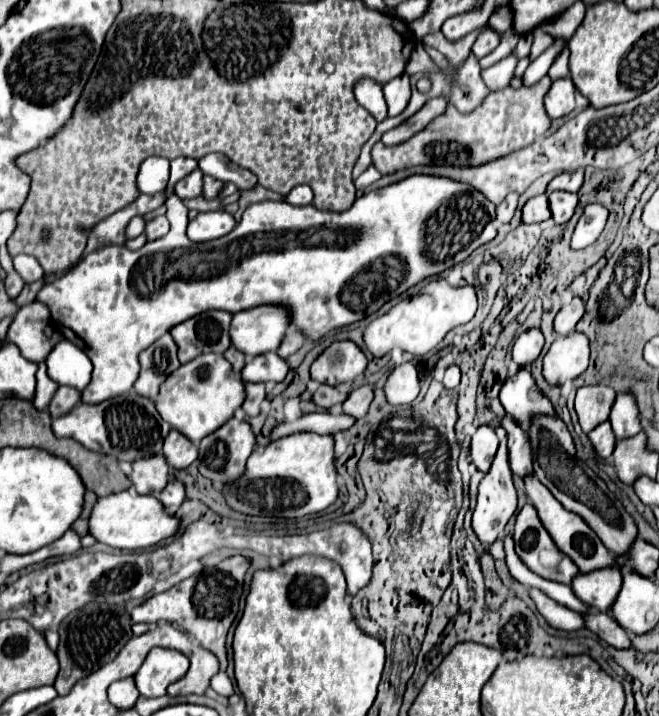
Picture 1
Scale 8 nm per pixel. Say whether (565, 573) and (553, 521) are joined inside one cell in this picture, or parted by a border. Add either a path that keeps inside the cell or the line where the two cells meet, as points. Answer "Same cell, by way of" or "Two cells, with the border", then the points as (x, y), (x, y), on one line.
Two cells, with the border (530, 503), (537, 510), (543, 526), (551, 535), (557, 548), (563, 554), (569, 556), (580, 571)

